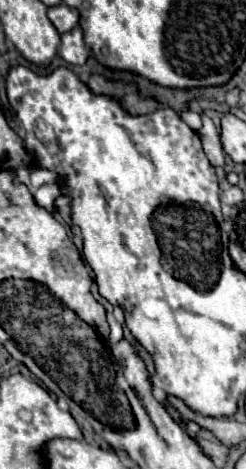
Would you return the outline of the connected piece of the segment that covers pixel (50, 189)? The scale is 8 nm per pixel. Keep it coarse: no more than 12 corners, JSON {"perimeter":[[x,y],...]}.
{"perimeter":[[58,184],[32,188],[38,206],[50,208],[60,196]]}

